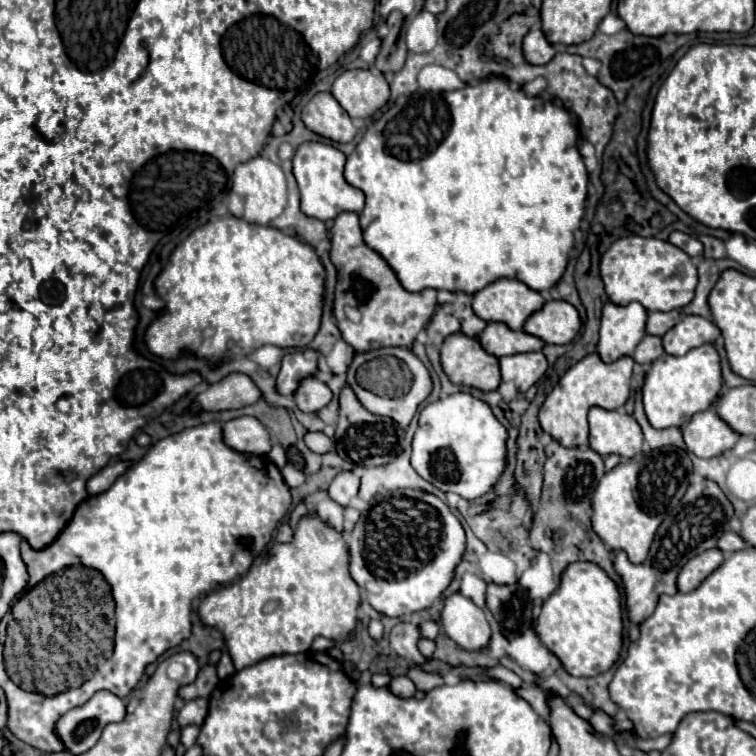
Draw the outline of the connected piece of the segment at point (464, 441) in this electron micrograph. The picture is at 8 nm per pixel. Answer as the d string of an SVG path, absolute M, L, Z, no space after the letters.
M456 392L422 408L412 440L412 466L442 492L456 492L466 500L474 500L492 490L504 472L506 440L506 426L486 402L472 394Z

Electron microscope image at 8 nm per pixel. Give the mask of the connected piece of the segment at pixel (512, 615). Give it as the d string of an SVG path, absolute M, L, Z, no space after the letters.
M488 584L486 608L506 638L518 634L518 626L532 622L532 600L520 584Z

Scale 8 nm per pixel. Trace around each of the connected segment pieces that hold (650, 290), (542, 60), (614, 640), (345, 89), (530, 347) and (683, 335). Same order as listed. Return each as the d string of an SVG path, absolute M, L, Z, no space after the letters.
M642 236L616 240L602 256L600 274L610 302L622 306L630 302L640 302L648 312L668 312L674 308L684 308L694 298L694 290L698 284L696 266L684 250L670 242Z
M536 28L524 36L522 48L524 48L524 56L532 64L548 64L552 60L552 56L556 54L556 48L544 38L544 32L536 30Z
M574 562L562 574L556 594L542 604L536 634L572 676L596 676L616 664L622 650L622 628L618 584L598 564Z
M346 70L334 80L332 94L350 118L368 118L388 102L390 88L382 72Z
M488 322L488 326L478 336L484 350L494 356L508 356L518 352L534 352L544 348L544 340L532 334L526 334L524 330L514 332L504 322Z
M690 314L684 316L674 328L670 328L664 336L664 350L672 356L684 356L688 350L708 344L708 342L716 342L716 338L720 336L720 328L702 316Z

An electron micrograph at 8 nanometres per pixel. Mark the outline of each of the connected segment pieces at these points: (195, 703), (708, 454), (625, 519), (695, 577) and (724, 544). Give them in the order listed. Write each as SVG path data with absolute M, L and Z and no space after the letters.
M199 698L186 702L177 715L179 726L182 728L192 724L201 725L208 714L208 710L208 699Z
M712 408L696 414L682 432L688 450L700 458L712 458L732 450L740 436Z
M662 446L650 450L648 454L638 454L634 462L620 462L616 468L604 474L604 478L598 482L598 488L592 496L592 528L606 542L610 550L626 550L630 562L640 564L648 554L648 548L654 540L658 526L668 514L670 504L680 502L682 496L686 494L690 470L692 470L692 460L688 452L676 446Z
M718 548L706 550L698 554L696 558L688 560L678 576L678 590L680 592L692 592L696 590L704 578L708 578L718 566L722 564L722 552Z
M724 532L720 542L718 542L718 548L722 552L734 552L734 550L744 550L748 544L744 542L744 538L736 532Z

